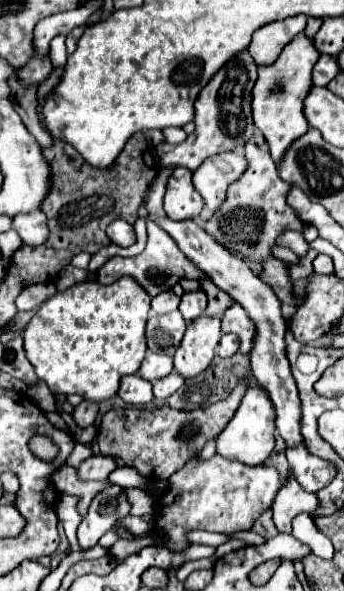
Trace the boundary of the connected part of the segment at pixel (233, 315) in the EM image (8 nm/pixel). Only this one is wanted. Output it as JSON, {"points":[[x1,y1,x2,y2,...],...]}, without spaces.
{"points":[[235,304,225,312,223,318,223,332,235,332,241,340,241,352,249,354,249,350,253,348,253,334,255,334,255,326,253,322,247,318,243,306]]}

